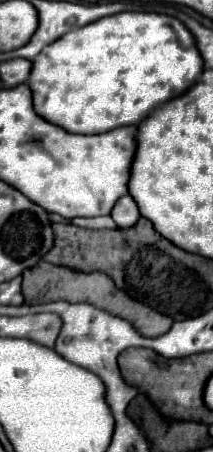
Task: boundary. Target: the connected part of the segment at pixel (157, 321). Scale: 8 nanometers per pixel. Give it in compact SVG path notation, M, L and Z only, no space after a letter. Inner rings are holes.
M41 262L39 266L35 266L35 270L31 270L31 276L29 276L29 284L27 284L27 272L23 274L23 286L25 286L25 296L35 300L35 302L55 302L55 300L65 300L65 302L87 302L87 304L93 304L113 316L119 316L123 320L129 320L131 324L135 324L137 332L145 338L155 338L155 336L161 336L165 334L173 320L155 312L153 308L129 298L125 292L117 290L117 286L113 284L113 280L103 274L103 272L91 272L91 274L85 274L85 272L77 272L77 270L71 270L71 268L65 268L65 266L55 266L55 264L49 264L49 262Z

